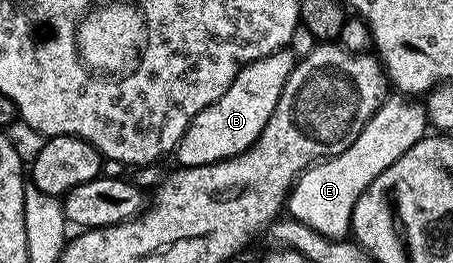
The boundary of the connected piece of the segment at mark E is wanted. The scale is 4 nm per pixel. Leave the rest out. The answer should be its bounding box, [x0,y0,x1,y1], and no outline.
[288,98,427,241]

